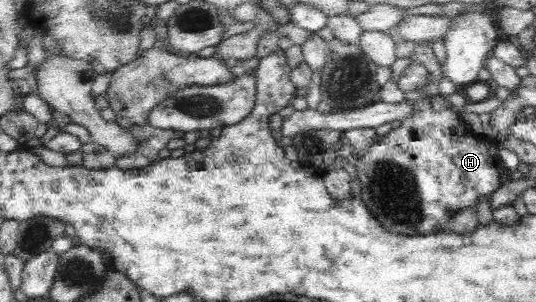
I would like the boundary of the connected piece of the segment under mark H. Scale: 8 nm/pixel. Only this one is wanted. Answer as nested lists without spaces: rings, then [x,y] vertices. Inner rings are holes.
[[[434,96],[430,103],[426,99],[418,101],[416,113],[408,114],[401,121],[402,127],[392,128],[384,136],[376,136],[375,142],[362,150],[355,162],[357,179],[361,183],[361,198],[374,217],[392,233],[416,235],[416,233],[442,232],[448,227],[450,220],[459,209],[474,207],[480,195],[490,197],[490,194],[503,183],[511,182],[518,175],[507,170],[498,156],[496,139],[489,139],[484,134],[473,134],[466,125],[450,111],[450,101],[442,96]]]

